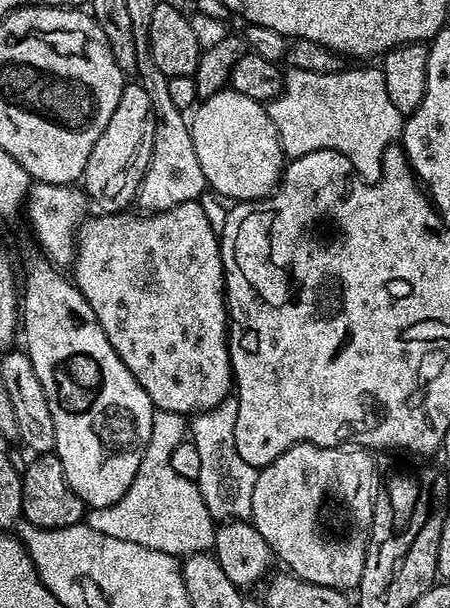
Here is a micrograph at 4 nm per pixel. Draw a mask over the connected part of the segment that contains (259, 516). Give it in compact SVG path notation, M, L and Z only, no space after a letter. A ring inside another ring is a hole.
M301 442L290 446L272 464L261 467L256 476L256 488L252 488L252 512L249 521L254 523L256 532L268 540L268 548L275 559L283 562L285 569L305 582L320 584L324 588L336 588L343 592L353 591L364 576L364 560L366 559L366 543L368 534L365 529L354 530L350 538L338 538L335 542L325 542L318 538L318 517L322 514L322 501L331 494L342 501L350 518L362 528L369 527L374 515L374 501L350 498L350 492L340 480L354 464L354 470L360 474L368 471L374 464L371 451L360 448L352 451L336 446L314 446L310 442ZM290 482L290 496L296 498L296 506L292 506L292 514L296 522L302 520L302 532L296 530L298 524L284 522L282 514L282 488Z

